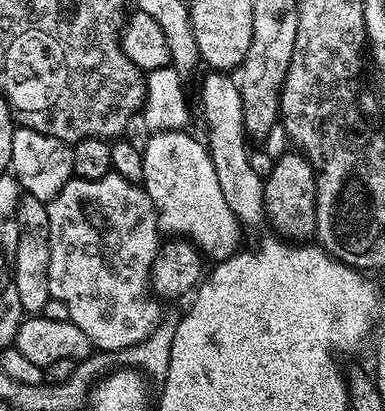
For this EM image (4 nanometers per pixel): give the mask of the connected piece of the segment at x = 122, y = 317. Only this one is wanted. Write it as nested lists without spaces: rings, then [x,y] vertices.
[[[117,172],[98,180],[73,176],[46,205],[48,216],[52,219],[48,265],[50,292],[53,298],[66,302],[71,311],[70,321],[89,337],[91,345],[100,352],[119,352],[138,345],[159,331],[162,326],[161,303],[155,297],[144,298],[144,293],[150,290],[152,265],[162,245],[162,227],[156,206],[143,185]]]

